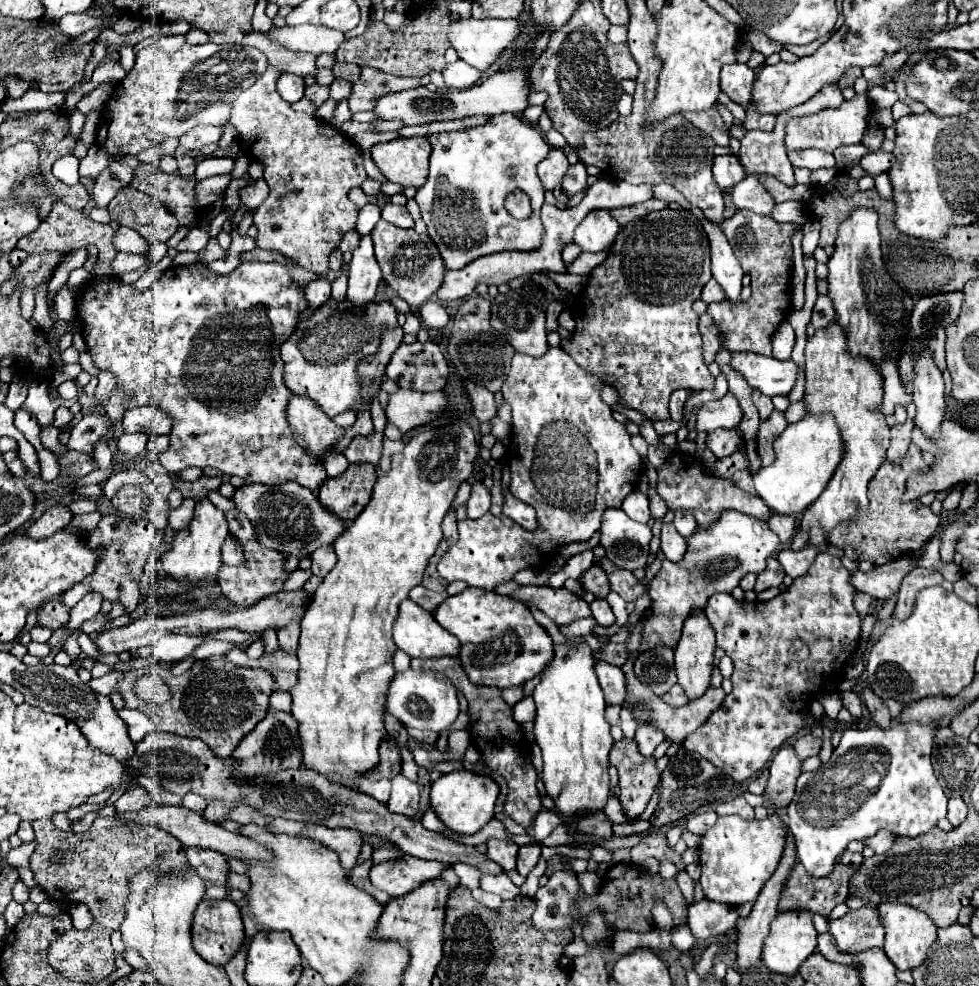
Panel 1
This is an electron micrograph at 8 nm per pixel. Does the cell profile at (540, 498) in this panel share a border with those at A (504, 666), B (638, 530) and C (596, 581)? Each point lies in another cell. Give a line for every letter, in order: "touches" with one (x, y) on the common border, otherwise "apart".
A: touches (480, 587)
B: touches (603, 514)
C: apart

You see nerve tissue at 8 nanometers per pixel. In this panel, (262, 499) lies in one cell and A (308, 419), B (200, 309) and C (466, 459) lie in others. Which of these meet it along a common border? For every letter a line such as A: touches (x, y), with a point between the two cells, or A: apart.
A: apart
B: touches (281, 484)
C: touches (340, 533)

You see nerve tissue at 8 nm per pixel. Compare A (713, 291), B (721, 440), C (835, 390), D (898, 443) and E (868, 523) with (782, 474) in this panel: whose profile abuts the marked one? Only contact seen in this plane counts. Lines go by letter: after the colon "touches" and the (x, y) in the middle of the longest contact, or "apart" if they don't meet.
A: apart
B: apart
C: touches (836, 463)
D: apart
E: apart

